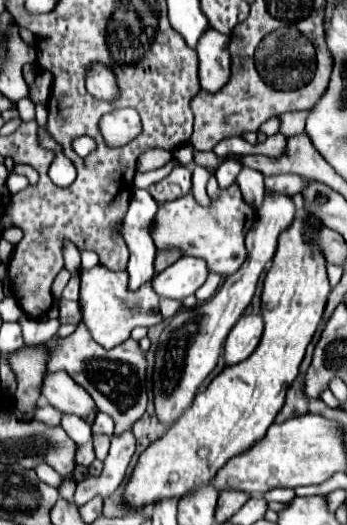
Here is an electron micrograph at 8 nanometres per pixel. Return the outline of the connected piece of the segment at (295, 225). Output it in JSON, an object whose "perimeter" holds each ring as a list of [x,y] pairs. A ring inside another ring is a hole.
{"perimeter":[[[311,215],[297,217],[279,237],[273,265],[263,281],[261,313],[265,331],[253,355],[237,365],[225,367],[209,387],[199,393],[187,413],[157,441],[153,441],[139,457],[133,477],[125,491],[125,501],[133,509],[151,505],[165,497],[183,497],[185,493],[213,481],[217,471],[233,457],[249,451],[267,427],[275,421],[285,403],[285,393],[299,375],[299,365],[313,333],[321,321],[327,295],[331,291],[323,255],[303,241],[303,219],[319,225]],[[207,447],[209,459],[201,461],[197,449]]]}

